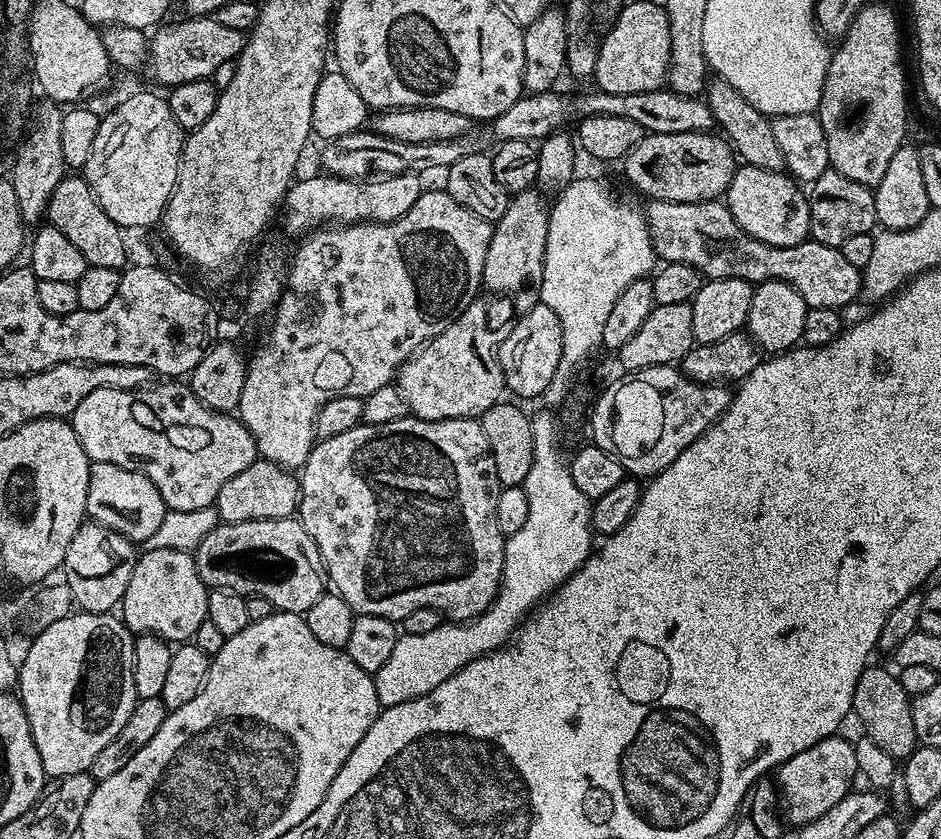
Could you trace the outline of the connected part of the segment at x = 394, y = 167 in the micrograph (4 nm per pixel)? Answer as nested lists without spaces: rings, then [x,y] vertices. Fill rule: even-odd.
[[[655,88],[642,94],[606,94],[599,90],[582,92],[578,96],[563,96],[560,90],[535,92],[521,96],[506,114],[487,121],[488,132],[472,131],[460,140],[450,142],[394,142],[394,138],[382,138],[382,134],[371,130],[361,130],[346,134],[331,141],[324,152],[323,171],[330,176],[341,176],[347,180],[367,180],[382,176],[401,176],[407,172],[425,174],[435,168],[446,170],[458,158],[466,154],[485,151],[491,140],[545,140],[551,132],[567,129],[568,123],[579,122],[591,116],[610,118],[630,118],[638,122],[648,134],[686,134],[687,132],[707,132],[713,127],[712,111],[700,96],[683,96],[671,88]]]

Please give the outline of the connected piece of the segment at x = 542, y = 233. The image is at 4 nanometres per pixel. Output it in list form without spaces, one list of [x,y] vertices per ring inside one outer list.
[[[535,187],[515,193],[508,201],[506,214],[495,221],[490,250],[486,250],[483,287],[492,292],[512,296],[512,304],[517,313],[530,310],[540,303],[542,290],[542,270],[546,258],[546,234],[548,233],[549,201],[545,193]]]

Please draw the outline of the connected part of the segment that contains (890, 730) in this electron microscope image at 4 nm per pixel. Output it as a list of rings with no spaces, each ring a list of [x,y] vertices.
[[[865,667],[864,673],[858,678],[858,686],[854,690],[852,712],[864,723],[865,730],[863,731],[866,736],[872,739],[882,750],[895,758],[907,758],[918,747],[916,731],[914,730],[914,718],[912,717],[912,700],[906,694],[906,690],[902,690],[900,677],[895,671],[887,672],[884,668],[872,667]]]

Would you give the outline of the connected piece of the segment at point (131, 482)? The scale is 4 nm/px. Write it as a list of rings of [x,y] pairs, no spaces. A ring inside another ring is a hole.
[[[114,462],[90,463],[90,486],[86,490],[86,516],[91,523],[101,524],[133,542],[144,542],[162,525],[168,512],[158,486],[134,470],[114,466]]]

